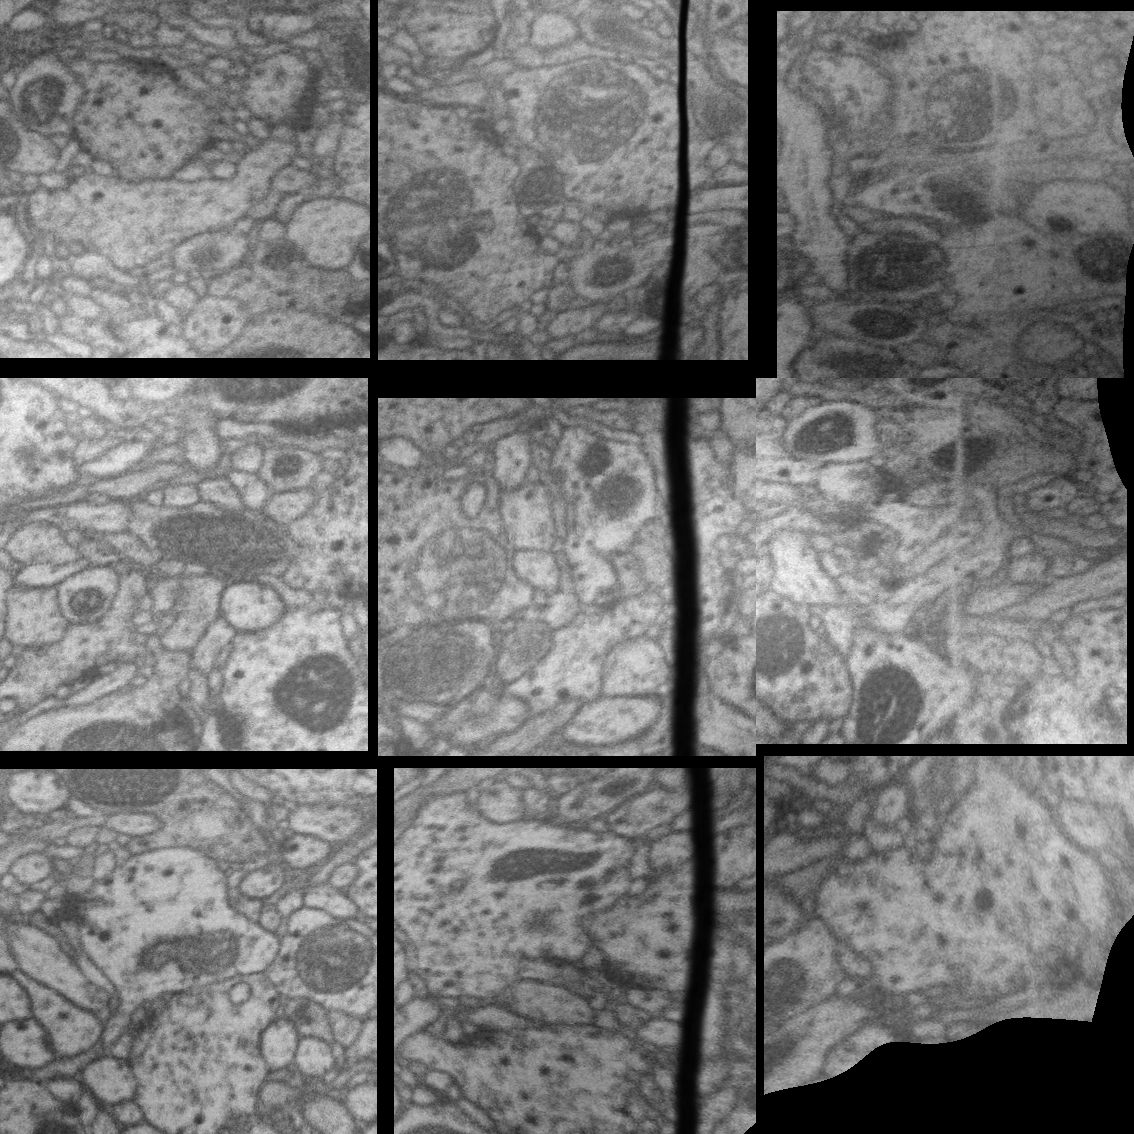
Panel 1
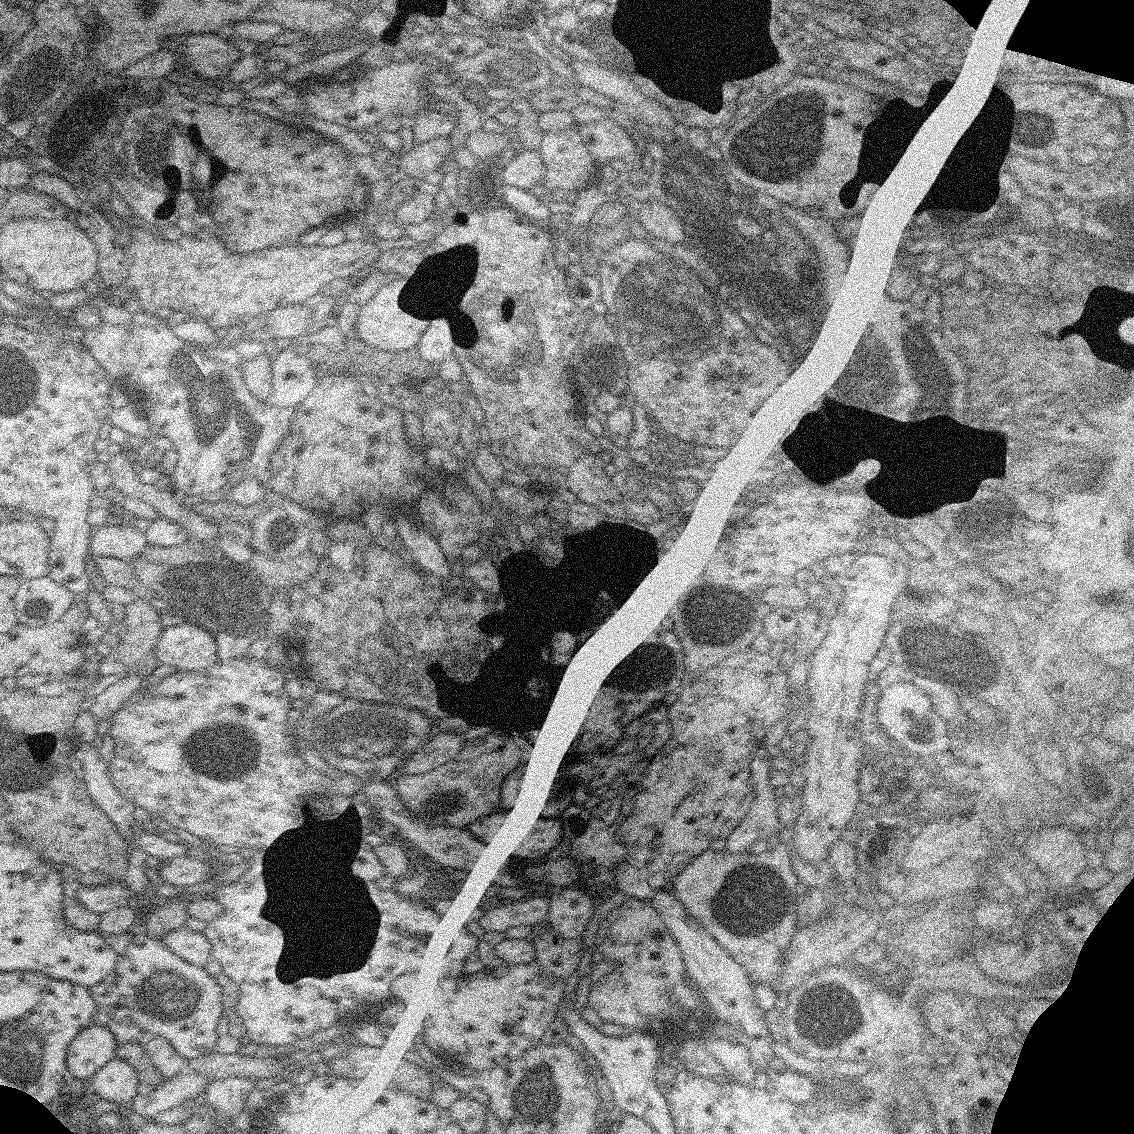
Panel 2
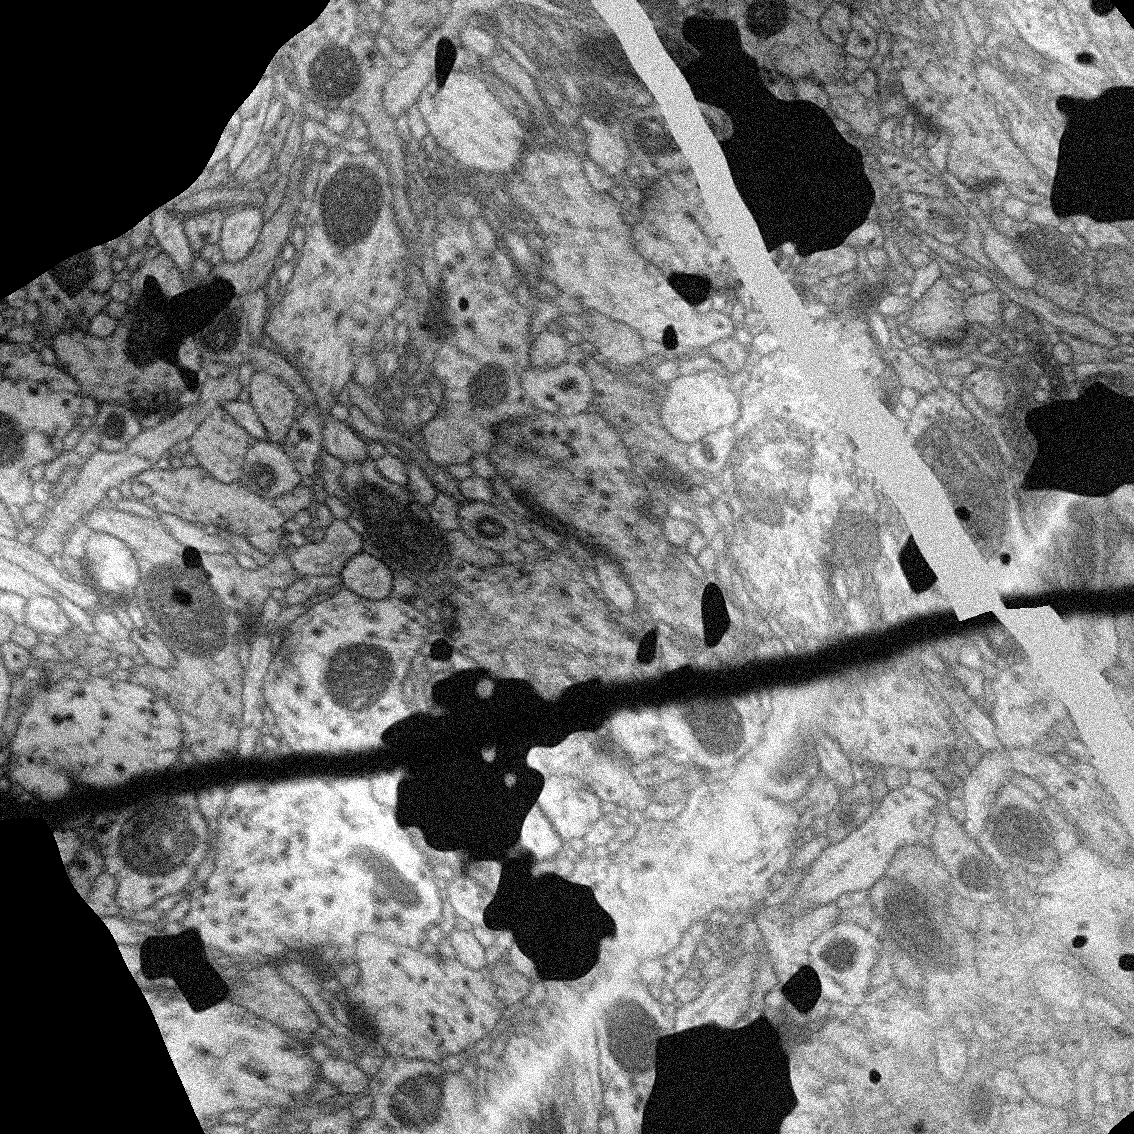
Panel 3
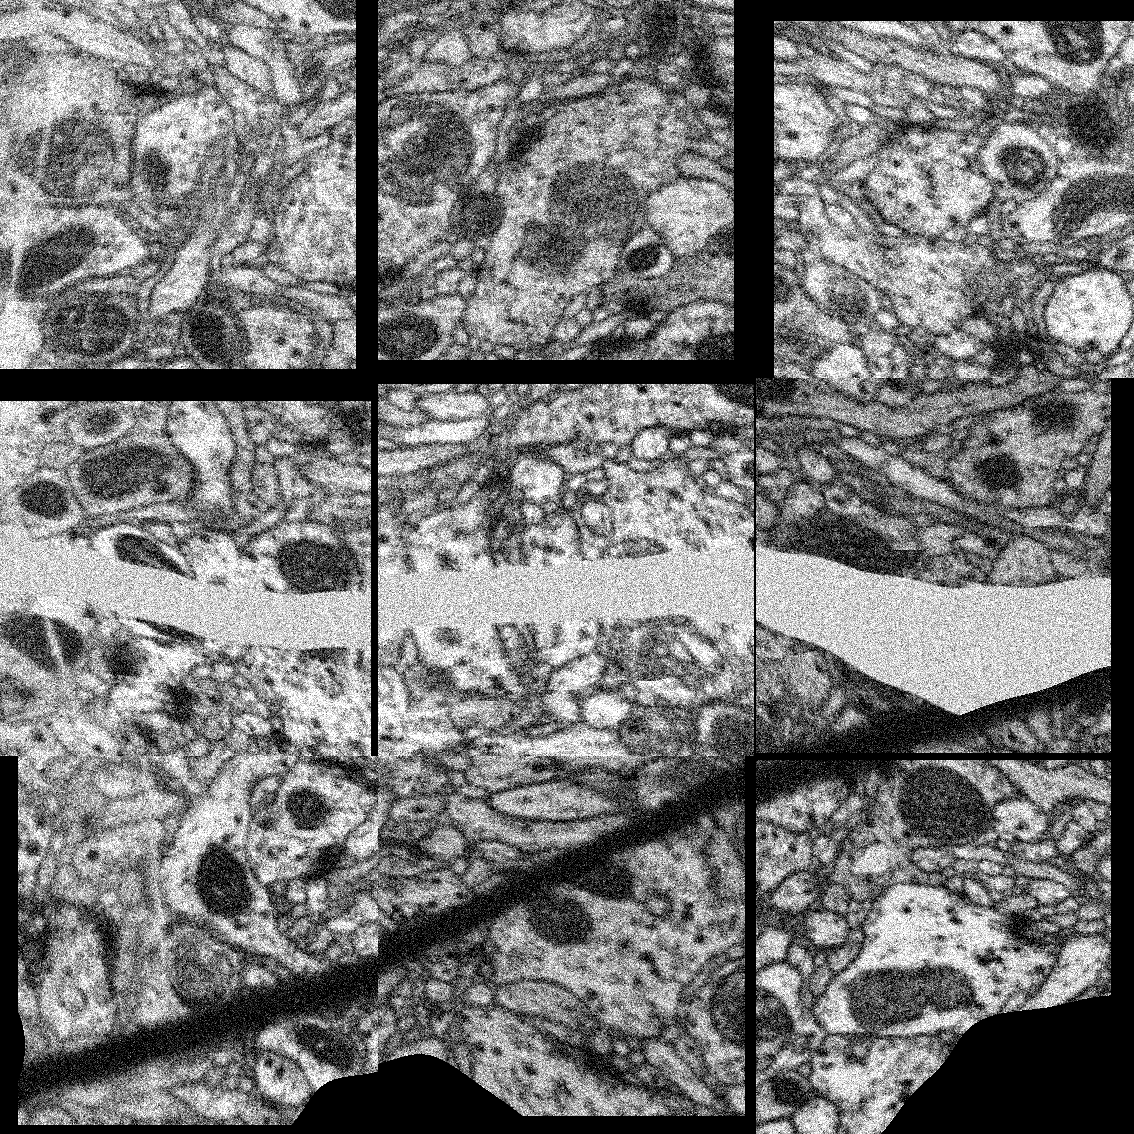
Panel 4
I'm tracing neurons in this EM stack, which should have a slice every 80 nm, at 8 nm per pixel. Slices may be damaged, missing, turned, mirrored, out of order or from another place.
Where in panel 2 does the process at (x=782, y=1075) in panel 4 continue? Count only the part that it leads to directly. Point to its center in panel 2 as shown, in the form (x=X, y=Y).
(x=130, y=1053)

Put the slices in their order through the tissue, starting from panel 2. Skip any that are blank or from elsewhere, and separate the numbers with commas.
2, 3, 1, 4

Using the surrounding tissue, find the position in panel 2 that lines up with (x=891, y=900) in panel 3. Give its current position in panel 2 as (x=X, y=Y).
(x=914, y=648)

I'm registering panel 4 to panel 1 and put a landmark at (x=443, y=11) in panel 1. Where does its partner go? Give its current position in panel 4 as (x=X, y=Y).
(x=558, y=5)

